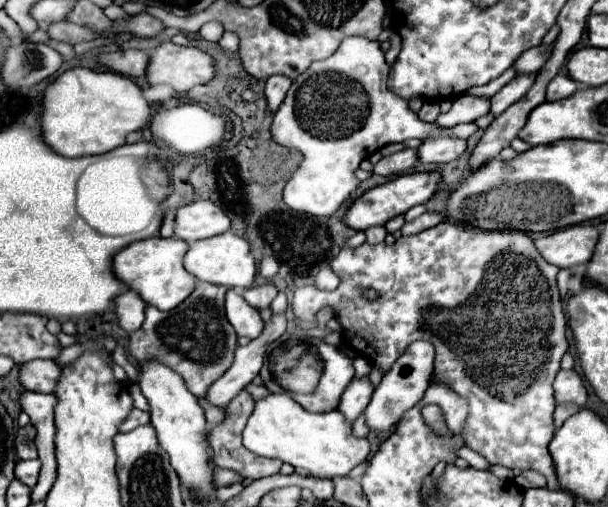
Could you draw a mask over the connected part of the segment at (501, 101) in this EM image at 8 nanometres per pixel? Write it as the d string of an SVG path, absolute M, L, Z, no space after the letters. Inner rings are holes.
M535 75L533 77L515 77L515 79L511 79L501 91L497 91L491 97L491 113L495 117L501 115L509 105L519 101L531 89L533 81L535 81Z

